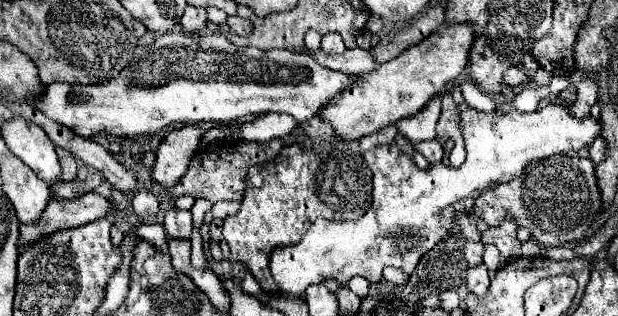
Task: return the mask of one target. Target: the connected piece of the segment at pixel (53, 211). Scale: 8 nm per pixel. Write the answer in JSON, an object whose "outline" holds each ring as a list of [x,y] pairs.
{"outline":[[[95,192],[83,194],[77,200],[75,198],[73,200],[53,198],[35,224],[31,224],[31,226],[21,224],[19,246],[25,248],[31,242],[47,238],[59,230],[77,228],[87,222],[95,222],[95,220],[103,218],[107,214],[107,210],[109,210],[109,200]]]}

